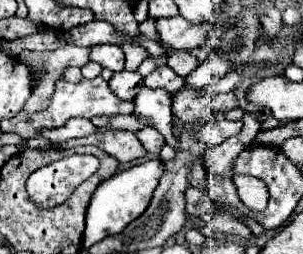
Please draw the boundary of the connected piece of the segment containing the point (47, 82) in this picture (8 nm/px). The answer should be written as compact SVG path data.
M65 44L59 50L51 52L29 52L23 50L17 60L23 62L33 76L33 98L39 100L39 106L47 102L55 90L55 82L63 78L63 70L69 66L87 64L89 48L79 48L75 44Z

